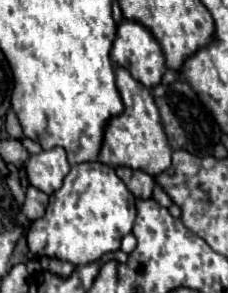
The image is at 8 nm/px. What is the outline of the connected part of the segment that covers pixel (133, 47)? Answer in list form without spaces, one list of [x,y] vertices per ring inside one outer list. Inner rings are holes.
[[[138,21],[118,23],[110,57],[114,65],[128,69],[148,89],[156,87],[166,71],[164,53],[156,37]]]

